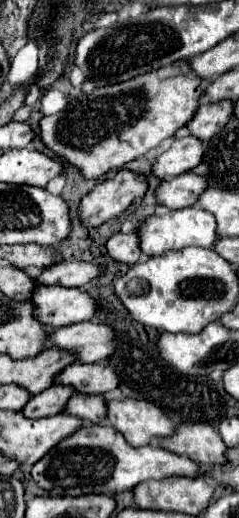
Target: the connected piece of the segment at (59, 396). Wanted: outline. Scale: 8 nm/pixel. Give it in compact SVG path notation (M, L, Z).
M53 385L47 391L31 397L31 401L23 407L23 413L31 419L57 415L63 411L63 407L67 407L67 399L71 399L71 395L75 395L71 385Z

